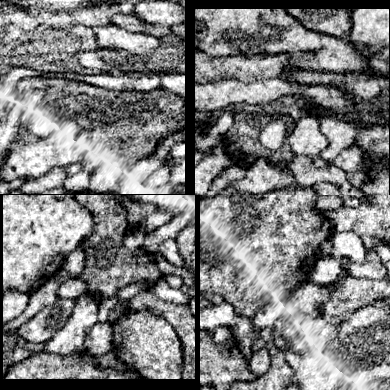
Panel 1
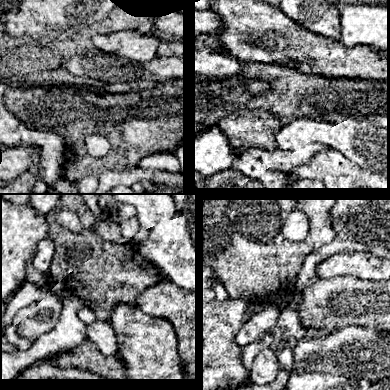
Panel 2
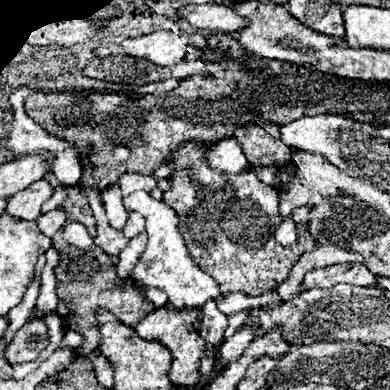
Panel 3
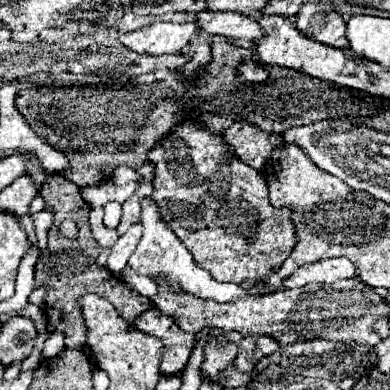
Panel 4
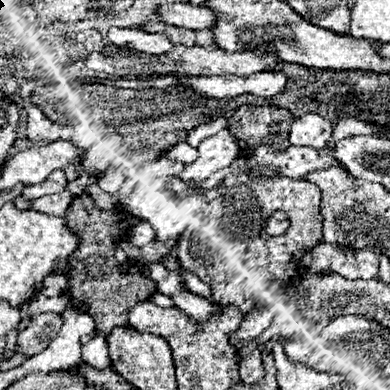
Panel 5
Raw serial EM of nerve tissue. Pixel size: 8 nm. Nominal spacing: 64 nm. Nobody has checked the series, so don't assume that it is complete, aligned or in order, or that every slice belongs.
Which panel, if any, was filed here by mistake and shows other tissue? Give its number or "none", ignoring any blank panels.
none

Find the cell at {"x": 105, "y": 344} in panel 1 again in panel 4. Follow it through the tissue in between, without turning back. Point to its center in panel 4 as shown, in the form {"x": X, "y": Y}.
{"x": 101, "y": 383}

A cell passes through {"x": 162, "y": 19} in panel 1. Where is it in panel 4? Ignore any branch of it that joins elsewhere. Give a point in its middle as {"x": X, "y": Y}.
{"x": 234, "y": 26}

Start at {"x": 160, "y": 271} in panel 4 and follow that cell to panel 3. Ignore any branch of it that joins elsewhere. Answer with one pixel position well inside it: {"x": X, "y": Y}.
{"x": 166, "y": 264}

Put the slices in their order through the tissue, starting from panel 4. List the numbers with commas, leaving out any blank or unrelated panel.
4, 3, 2, 5, 1

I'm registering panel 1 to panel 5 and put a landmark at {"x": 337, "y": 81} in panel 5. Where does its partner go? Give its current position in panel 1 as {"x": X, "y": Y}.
{"x": 334, "y": 90}

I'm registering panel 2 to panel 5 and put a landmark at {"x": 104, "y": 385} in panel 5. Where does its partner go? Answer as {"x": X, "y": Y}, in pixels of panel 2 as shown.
{"x": 110, "y": 365}

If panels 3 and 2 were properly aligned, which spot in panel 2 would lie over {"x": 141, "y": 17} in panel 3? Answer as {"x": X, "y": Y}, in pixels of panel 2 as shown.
{"x": 116, "y": 13}

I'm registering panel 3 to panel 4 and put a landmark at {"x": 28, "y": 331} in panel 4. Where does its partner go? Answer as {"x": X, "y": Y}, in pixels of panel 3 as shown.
{"x": 33, "y": 338}

